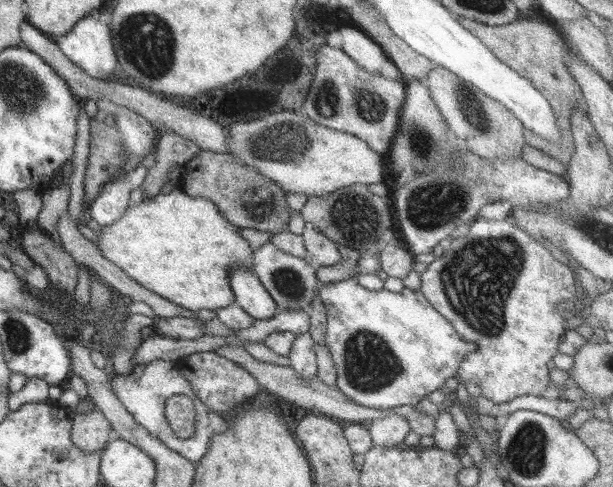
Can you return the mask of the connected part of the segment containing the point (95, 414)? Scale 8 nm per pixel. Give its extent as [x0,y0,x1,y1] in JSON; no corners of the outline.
[69,410,115,453]

